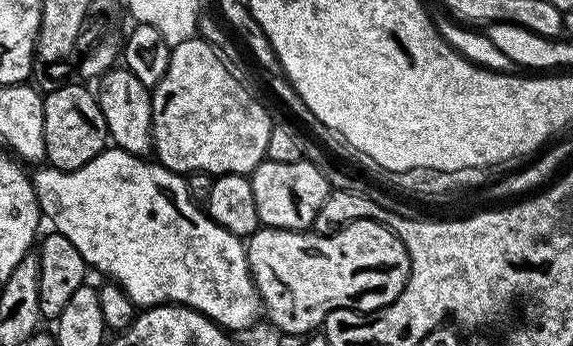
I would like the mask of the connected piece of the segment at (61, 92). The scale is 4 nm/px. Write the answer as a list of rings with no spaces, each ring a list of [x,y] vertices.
[[[61,85],[58,89],[53,89],[50,93],[44,94],[43,103],[43,135],[45,136],[45,161],[52,168],[71,170],[83,167],[95,159],[107,147],[109,132],[107,123],[103,119],[100,107],[97,106],[97,99],[92,88],[84,89],[81,85]]]

